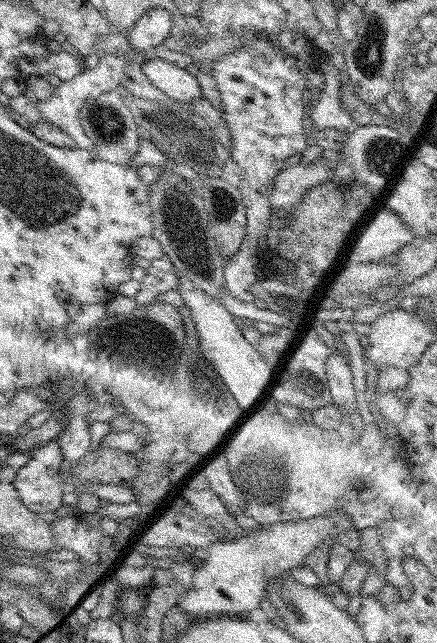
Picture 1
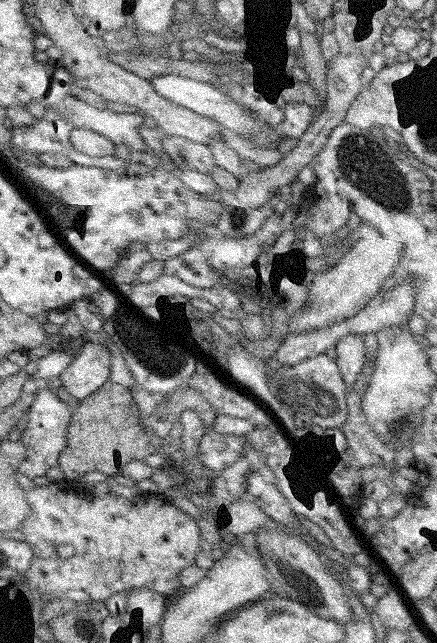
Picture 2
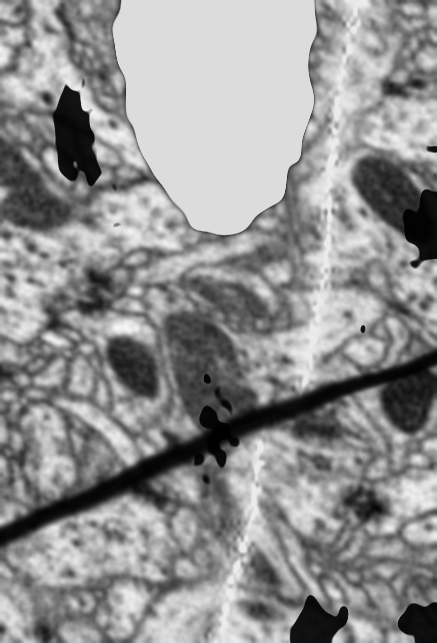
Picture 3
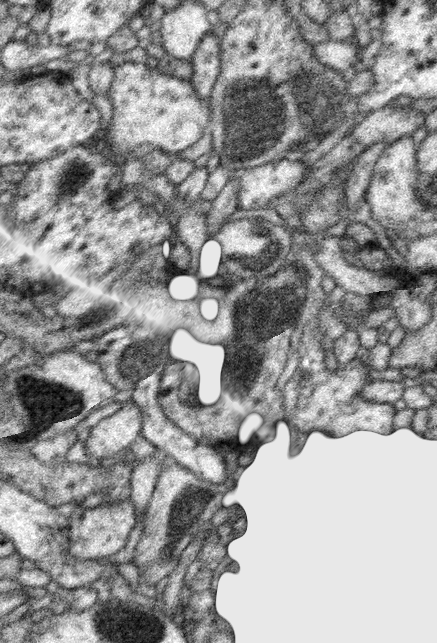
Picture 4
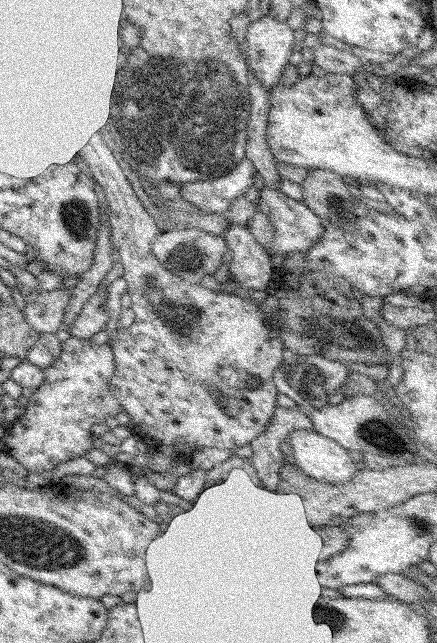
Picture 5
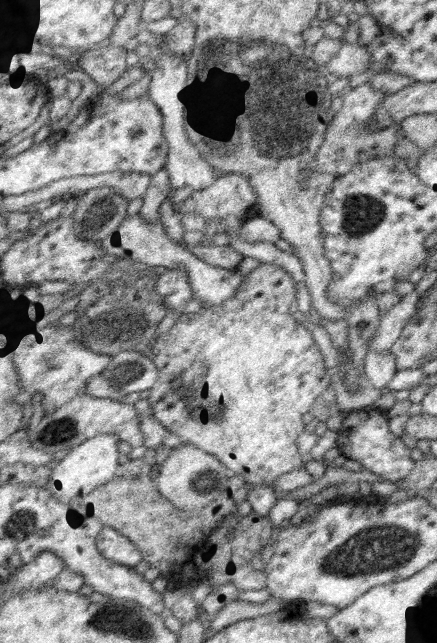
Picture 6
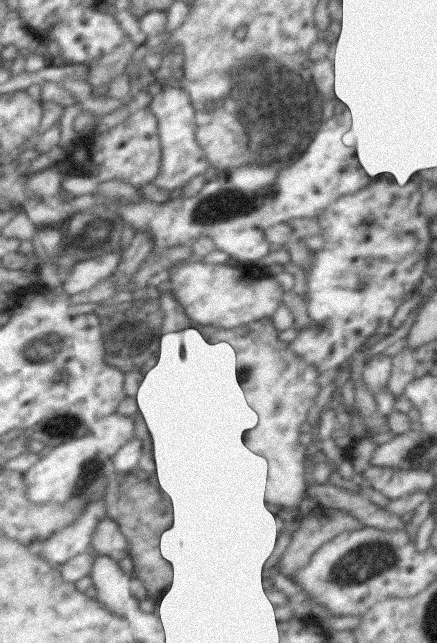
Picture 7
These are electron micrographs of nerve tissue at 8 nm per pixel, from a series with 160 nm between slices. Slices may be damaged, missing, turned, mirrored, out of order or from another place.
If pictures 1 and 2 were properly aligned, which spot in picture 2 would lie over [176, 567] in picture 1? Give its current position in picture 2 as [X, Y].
[193, 564]

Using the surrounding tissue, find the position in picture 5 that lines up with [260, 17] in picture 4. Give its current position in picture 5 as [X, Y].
[192, 24]

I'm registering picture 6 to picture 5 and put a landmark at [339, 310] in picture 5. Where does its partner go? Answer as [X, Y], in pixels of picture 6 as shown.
[98, 306]

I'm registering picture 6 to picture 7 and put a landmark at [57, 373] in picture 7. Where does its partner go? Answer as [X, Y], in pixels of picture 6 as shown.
[60, 384]

